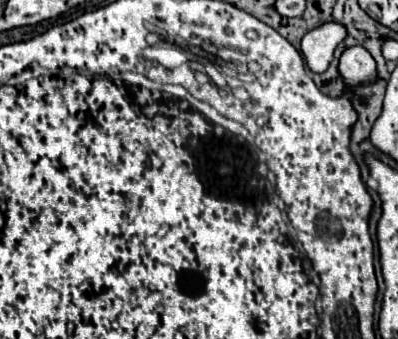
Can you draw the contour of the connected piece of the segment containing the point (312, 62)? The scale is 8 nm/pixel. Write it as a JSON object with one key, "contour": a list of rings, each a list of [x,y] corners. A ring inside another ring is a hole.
{"contour":[[[335,22],[323,24],[303,36],[301,52],[303,52],[311,72],[321,74],[329,68],[329,62],[333,60],[333,52],[337,48],[337,44],[345,40],[345,36],[347,36],[345,26],[339,26]]]}

